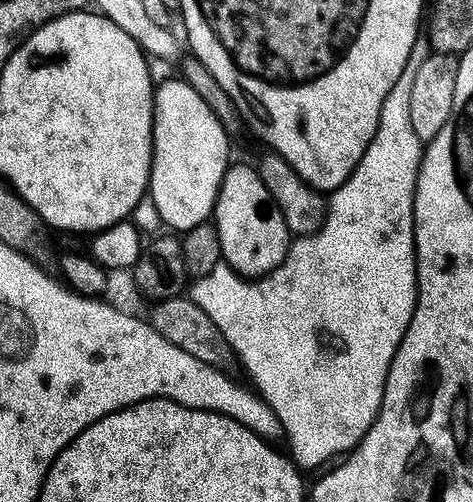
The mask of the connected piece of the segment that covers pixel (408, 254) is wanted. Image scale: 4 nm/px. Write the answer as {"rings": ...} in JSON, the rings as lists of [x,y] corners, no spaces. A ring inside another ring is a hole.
{"rings":[[[418,41],[411,49],[411,57],[407,57],[407,65],[403,65],[403,73],[399,73],[399,78],[395,80],[395,85],[391,85],[387,98],[383,101],[383,109],[379,109],[379,125],[375,129],[375,137],[371,145],[367,145],[367,153],[363,153],[351,177],[347,177],[347,181],[343,181],[343,185],[336,187],[328,196],[325,220],[314,235],[294,238],[290,242],[285,260],[271,275],[253,278],[238,275],[228,263],[222,261],[215,265],[215,269],[211,269],[211,273],[200,276],[194,282],[197,284],[191,292],[193,302],[199,305],[199,309],[203,309],[203,313],[207,313],[207,317],[211,317],[211,321],[215,321],[219,333],[223,333],[234,356],[239,363],[241,359],[246,373],[253,378],[252,386],[256,394],[260,395],[267,406],[277,414],[284,438],[286,440],[289,438],[290,449],[288,450],[291,452],[291,458],[301,469],[317,467],[320,463],[335,458],[336,455],[344,456],[352,451],[359,440],[365,436],[367,429],[373,423],[373,418],[377,415],[377,410],[381,408],[383,389],[387,381],[389,366],[395,357],[395,349],[399,349],[403,341],[403,333],[407,333],[407,325],[411,325],[411,313],[417,304],[417,254],[413,236],[413,202],[417,192],[417,174],[421,168],[423,154],[422,141],[419,137],[415,137],[415,129],[411,126],[411,88],[419,65],[427,61],[430,53],[431,48],[425,41]]]}

